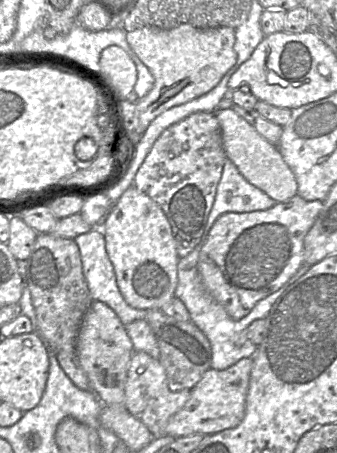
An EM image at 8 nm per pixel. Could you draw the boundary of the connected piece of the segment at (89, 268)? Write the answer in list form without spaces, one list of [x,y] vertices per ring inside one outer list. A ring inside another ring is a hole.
[[[93,228],[88,233],[81,234],[73,239],[77,244],[83,275],[89,288],[93,301],[102,301],[107,304],[117,314],[124,326],[136,320],[147,319],[147,310],[135,309],[131,307],[123,298],[116,282],[116,275],[113,265],[106,251],[105,238],[101,228]]]

